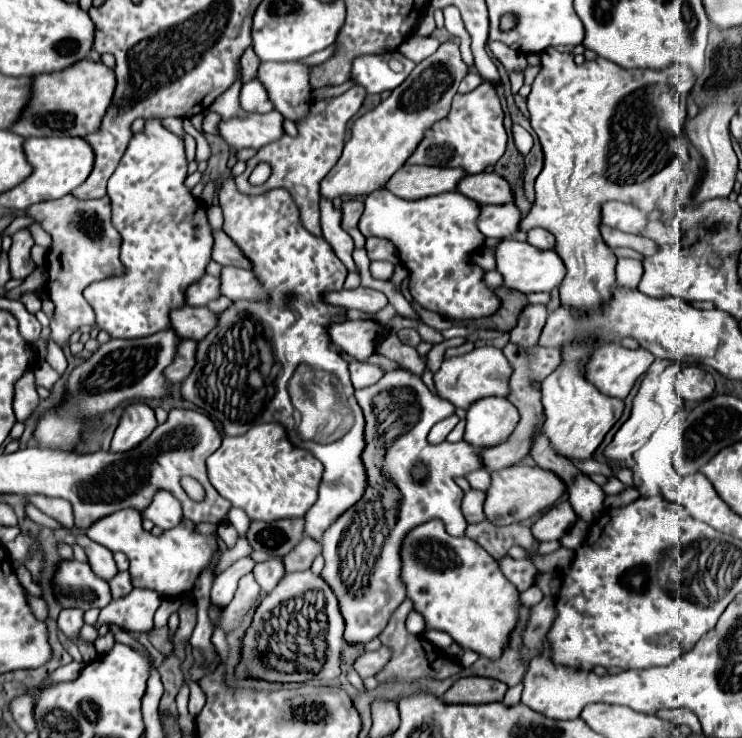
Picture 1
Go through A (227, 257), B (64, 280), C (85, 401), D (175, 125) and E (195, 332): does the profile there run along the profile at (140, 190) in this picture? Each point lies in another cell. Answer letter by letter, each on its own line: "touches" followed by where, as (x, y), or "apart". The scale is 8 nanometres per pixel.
A: touches (212, 243)
B: touches (119, 258)
C: touches (140, 336)
D: touches (170, 131)
E: touches (172, 310)

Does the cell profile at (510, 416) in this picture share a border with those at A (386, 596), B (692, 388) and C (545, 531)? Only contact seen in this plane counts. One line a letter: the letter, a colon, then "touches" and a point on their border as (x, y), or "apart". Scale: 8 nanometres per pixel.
A: touches (471, 444)
B: apart
C: apart

